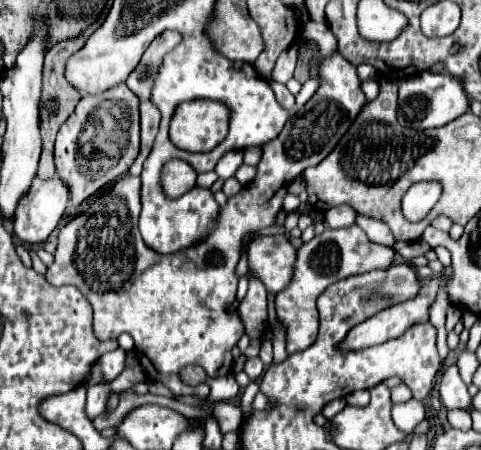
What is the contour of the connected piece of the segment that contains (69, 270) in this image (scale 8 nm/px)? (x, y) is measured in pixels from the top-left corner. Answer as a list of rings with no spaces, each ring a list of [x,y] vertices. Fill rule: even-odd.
[[[335,53],[329,59],[323,59],[319,63],[319,75],[321,75],[321,97],[317,93],[285,123],[279,137],[267,141],[261,145],[261,161],[257,165],[257,175],[251,183],[243,185],[243,189],[229,197],[223,207],[219,207],[219,215],[215,219],[215,229],[203,239],[197,241],[191,247],[185,247],[173,255],[161,255],[149,249],[137,229],[137,219],[141,211],[139,201],[139,189],[141,179],[123,175],[119,181],[115,181],[105,193],[101,193],[93,205],[71,219],[67,225],[59,231],[59,243],[55,249],[55,261],[47,267],[47,281],[55,287],[61,285],[73,285],[77,287],[85,299],[93,307],[93,333],[99,341],[117,339],[121,333],[129,333],[135,341],[135,351],[141,361],[141,367],[145,375],[153,381],[161,381],[165,387],[169,387],[175,395],[197,395],[205,397],[209,395],[209,385],[187,385],[181,379],[181,369],[189,365],[199,365],[205,369],[209,377],[229,375],[231,373],[231,349],[243,335],[243,325],[237,315],[229,315],[227,307],[235,303],[235,265],[239,261],[239,247],[241,237],[245,233],[251,233],[255,229],[265,229],[277,223],[277,215],[283,209],[283,199],[287,195],[287,187],[297,175],[301,175],[307,167],[319,165],[333,147],[341,141],[341,137],[349,131],[351,123],[357,119],[361,109],[367,105],[365,93],[361,91],[361,81],[357,77],[355,65],[351,65],[347,59],[343,59],[339,53]]]

